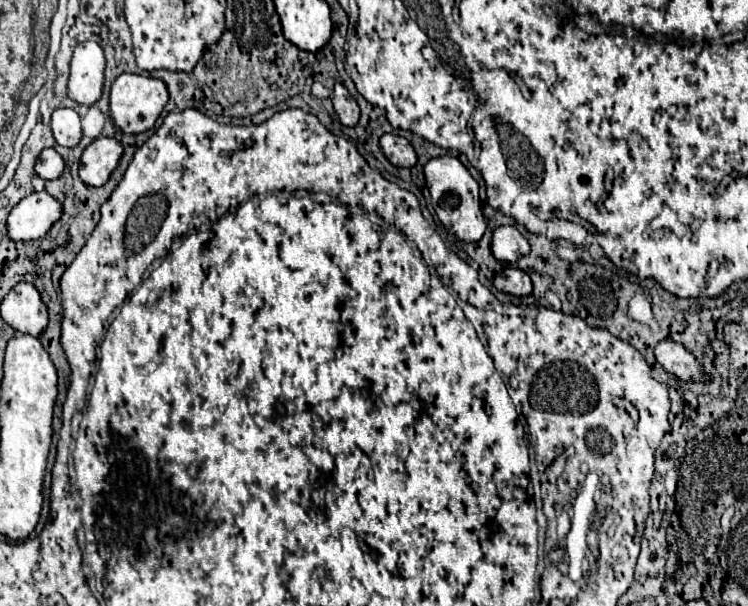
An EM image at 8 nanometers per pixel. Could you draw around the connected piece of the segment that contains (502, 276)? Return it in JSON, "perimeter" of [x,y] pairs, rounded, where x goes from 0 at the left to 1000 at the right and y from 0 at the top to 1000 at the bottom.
{"perimeter":[[[678,441],[672,447],[667,447],[659,460],[659,470],[672,480],[672,483],[680,483],[680,487],[691,487],[691,490],[699,490],[699,487],[707,487],[713,470],[710,470],[710,460],[702,447],[697,444],[686,444],[686,441]]]}

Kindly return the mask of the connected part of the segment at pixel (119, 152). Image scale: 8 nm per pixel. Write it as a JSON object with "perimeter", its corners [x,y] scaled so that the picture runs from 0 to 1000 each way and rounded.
{"perimeter":[[[130,226],[111,249],[106,292],[119,305],[132,309],[156,279],[162,259],[164,259],[164,239],[154,226]]]}

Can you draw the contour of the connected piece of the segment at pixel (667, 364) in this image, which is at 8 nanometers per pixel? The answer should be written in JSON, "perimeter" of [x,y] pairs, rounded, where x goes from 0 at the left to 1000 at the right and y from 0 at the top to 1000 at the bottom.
{"perimeter":[[[884,563],[876,573],[876,589],[878,596],[886,602],[889,612],[900,616],[908,625],[943,625],[934,612],[934,602],[929,596],[929,589],[924,583],[918,583],[918,576],[913,576],[910,569],[900,566],[900,563]]]}

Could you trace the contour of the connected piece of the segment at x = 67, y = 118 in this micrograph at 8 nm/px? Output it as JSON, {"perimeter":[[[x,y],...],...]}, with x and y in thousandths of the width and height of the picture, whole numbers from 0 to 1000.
{"perimeter":[[[76,180],[68,193],[68,213],[74,233],[84,243],[100,243],[111,219],[108,219],[108,193],[98,180]]]}

